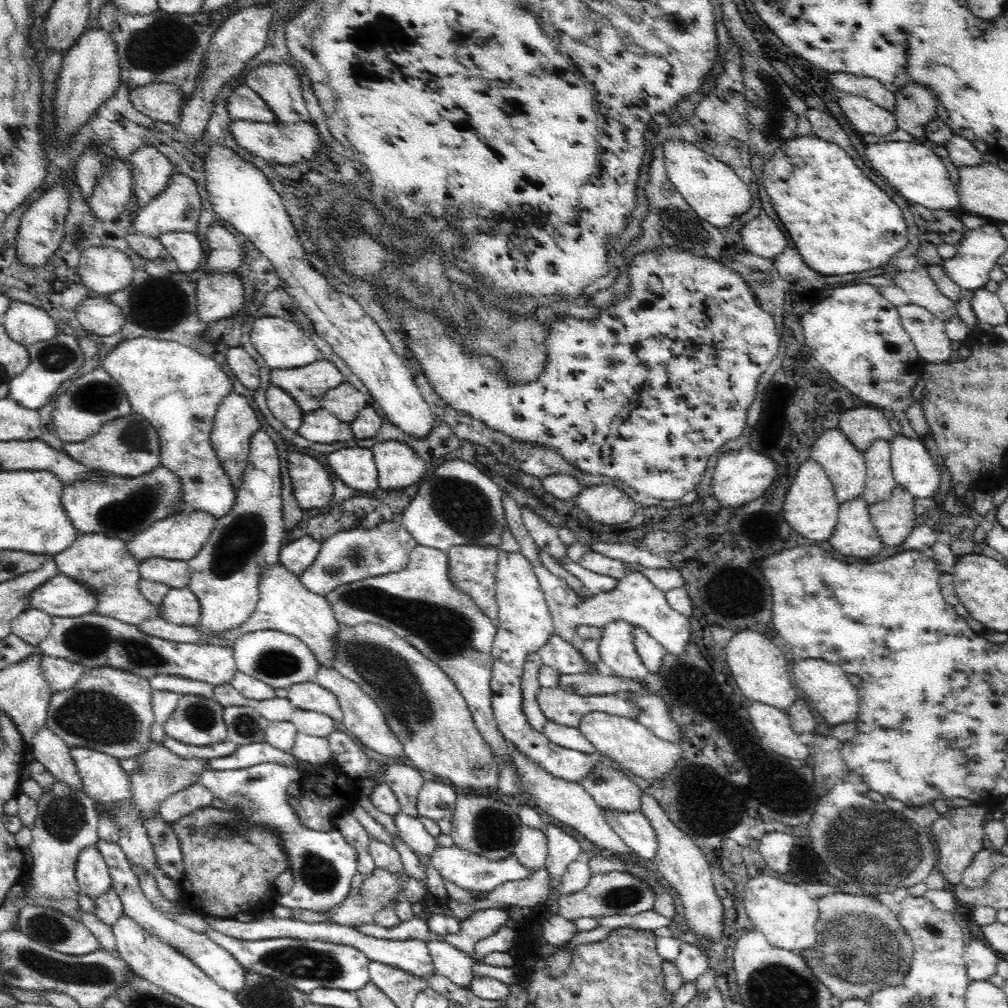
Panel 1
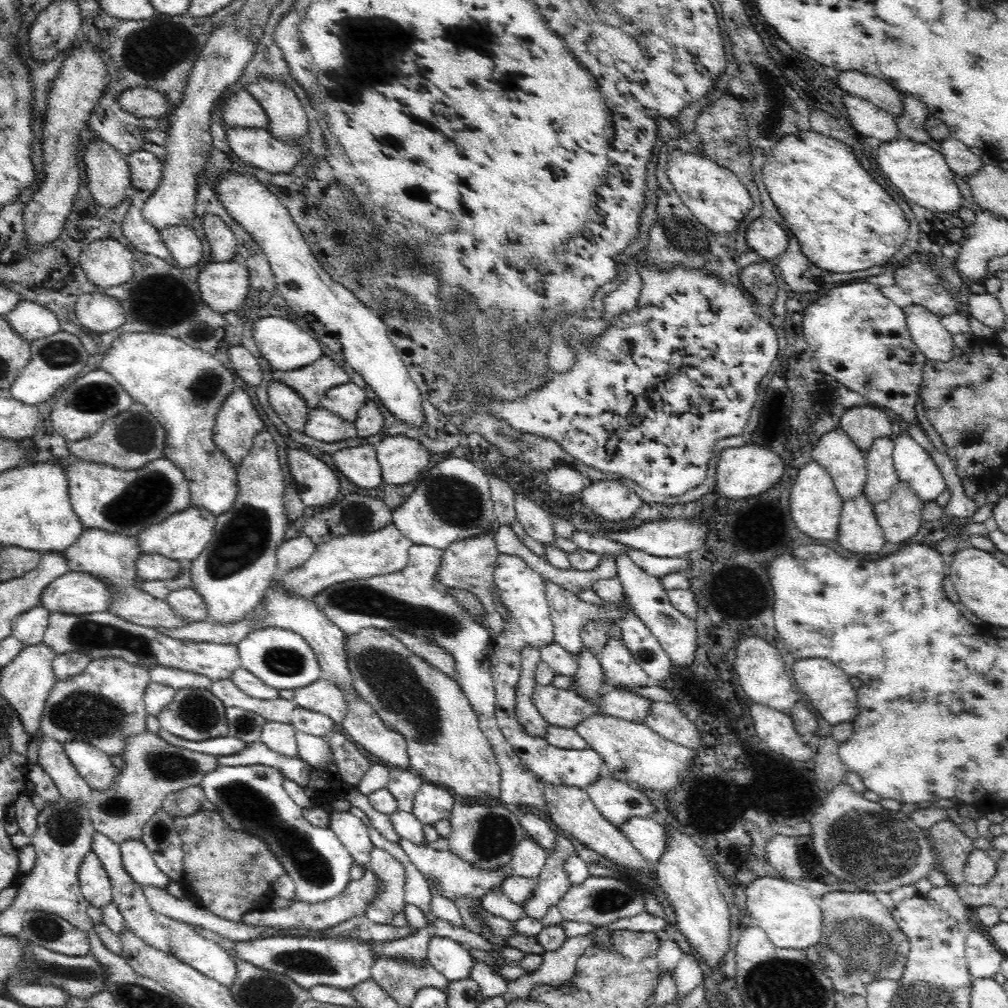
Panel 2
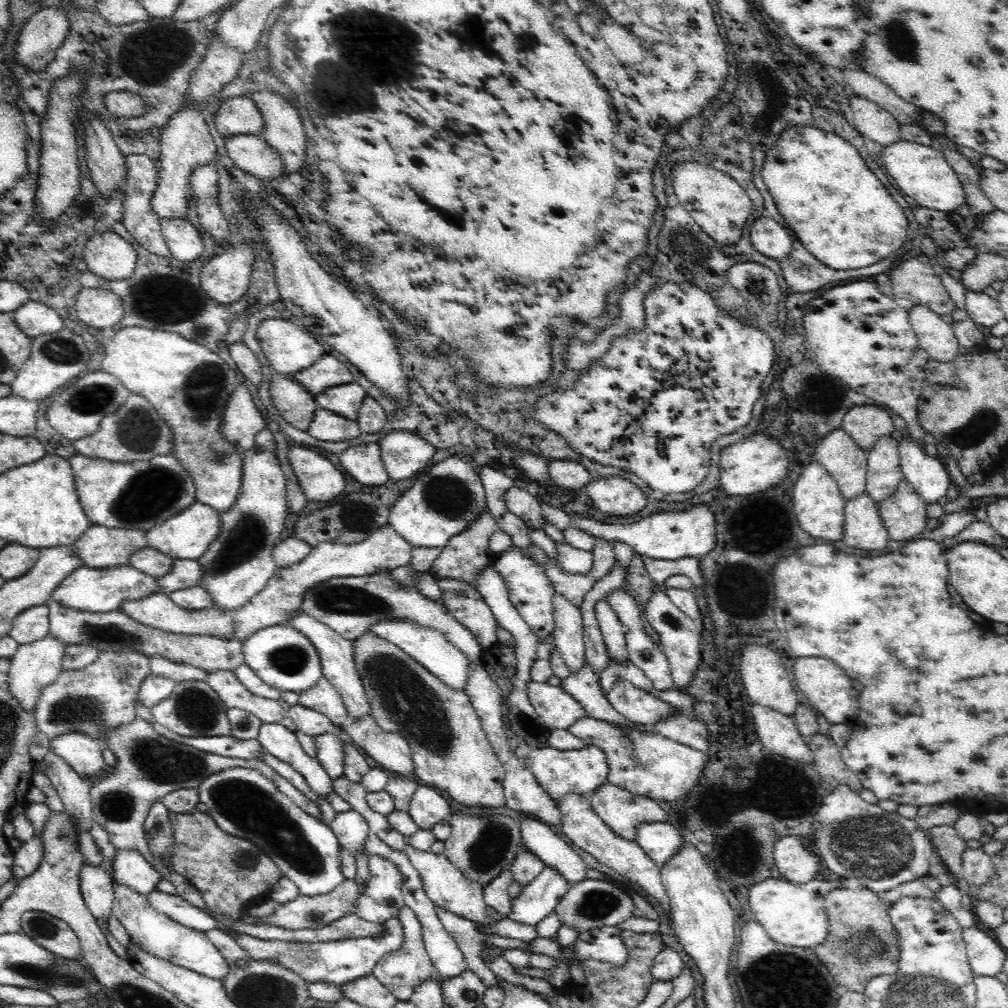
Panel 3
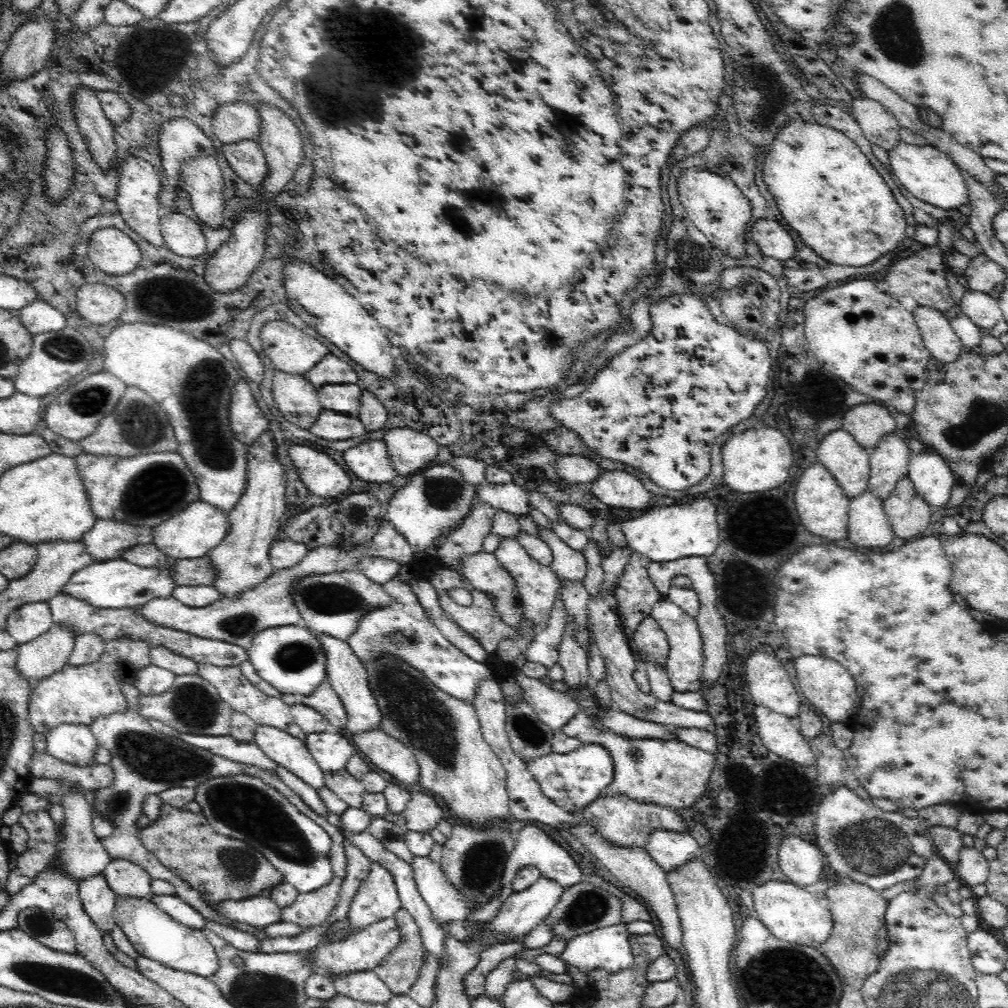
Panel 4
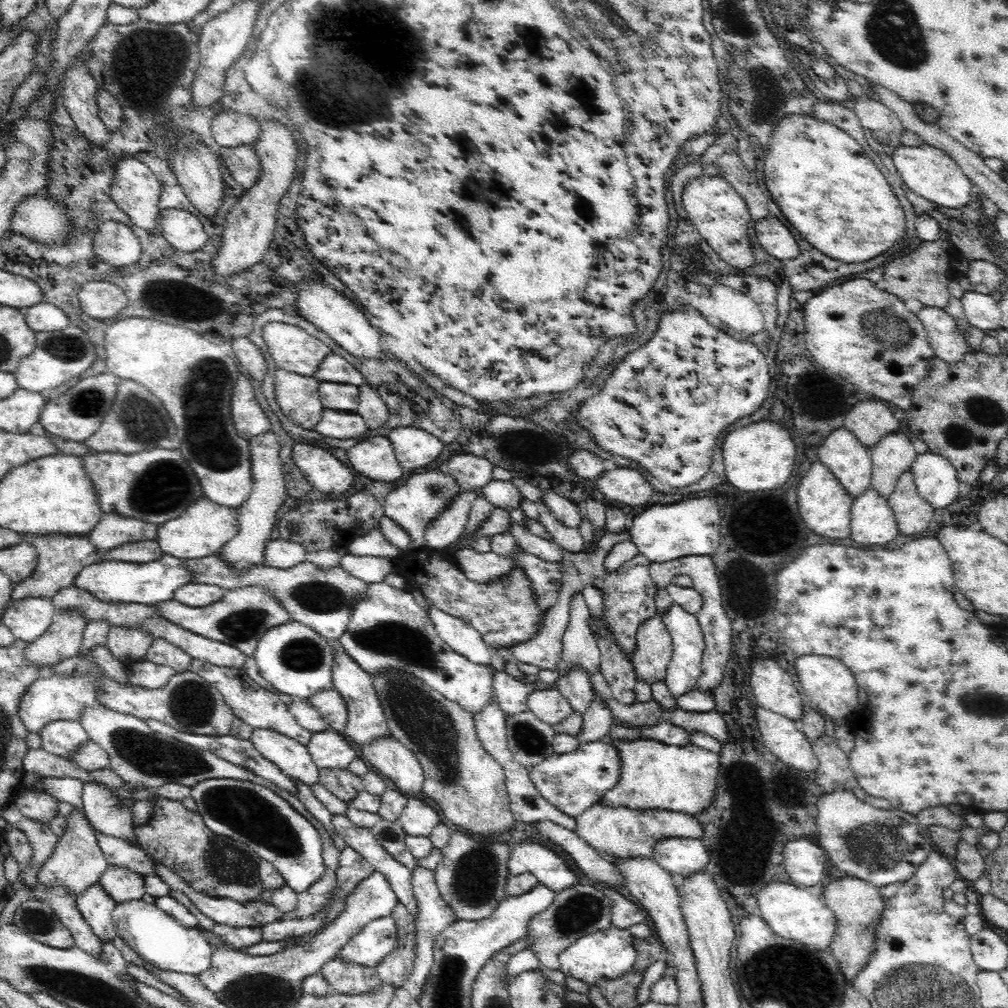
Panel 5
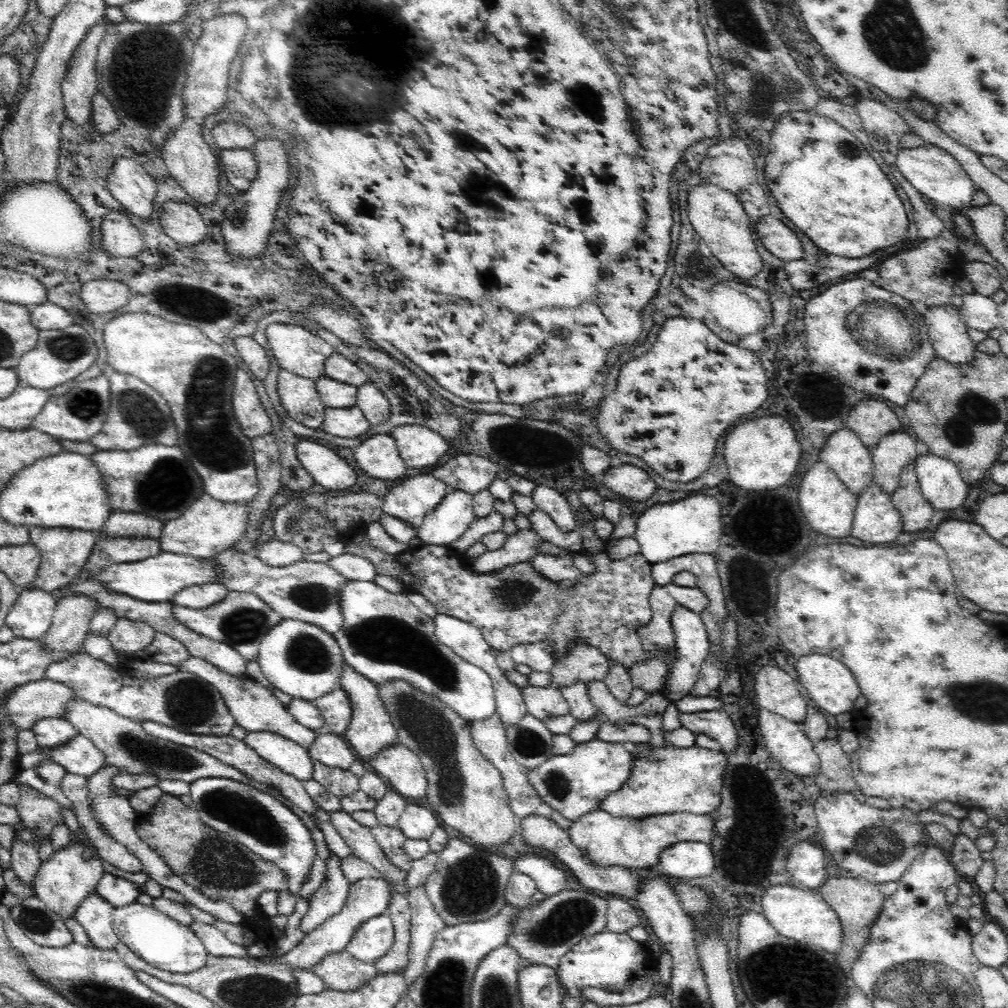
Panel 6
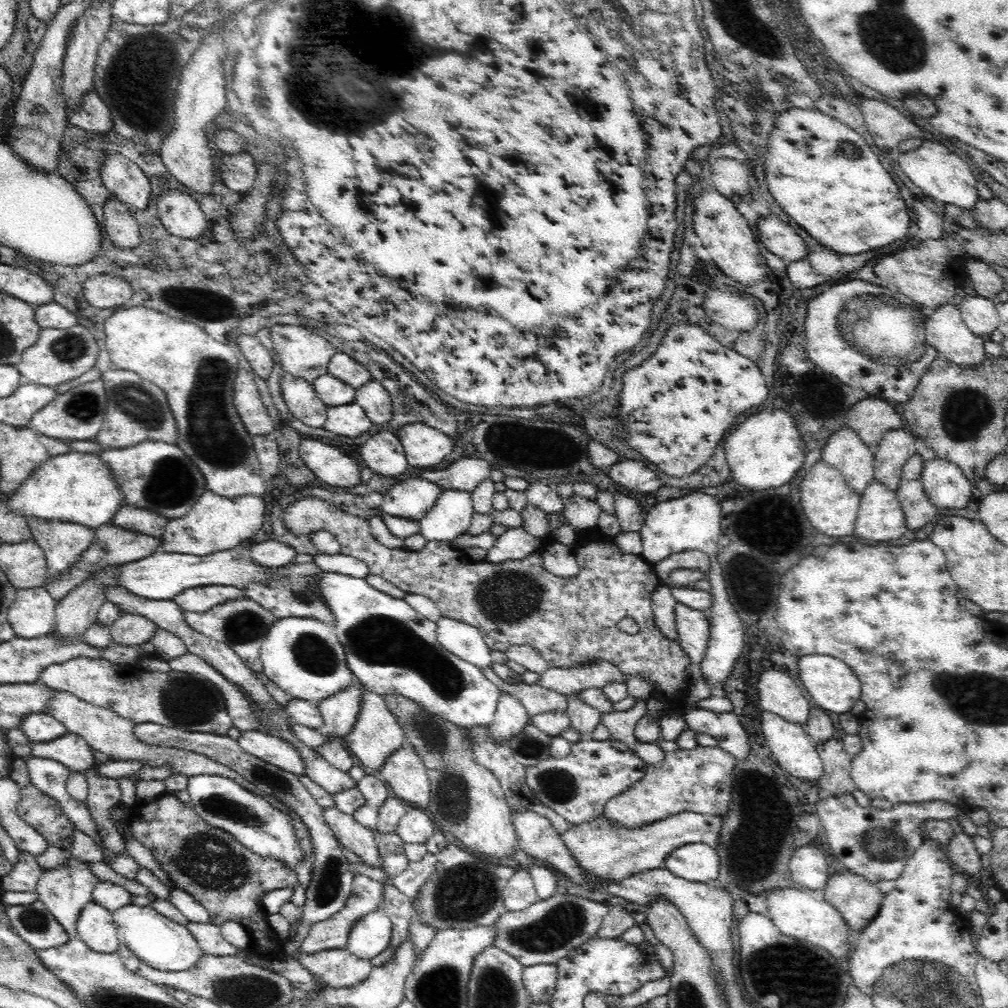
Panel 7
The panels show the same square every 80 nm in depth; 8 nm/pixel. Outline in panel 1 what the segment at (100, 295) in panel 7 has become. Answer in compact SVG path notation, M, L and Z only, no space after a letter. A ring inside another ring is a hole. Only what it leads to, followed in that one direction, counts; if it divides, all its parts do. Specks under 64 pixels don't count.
M86 296L76 308L76 314L81 328L98 336L116 334L124 326L122 310L106 296Z

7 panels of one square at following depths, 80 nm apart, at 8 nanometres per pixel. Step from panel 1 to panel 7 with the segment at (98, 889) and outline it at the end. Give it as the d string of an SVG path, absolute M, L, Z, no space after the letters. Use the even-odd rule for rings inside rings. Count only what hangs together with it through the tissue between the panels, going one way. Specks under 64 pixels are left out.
M90 901L79 912L77 922L78 939L88 946L89 950L102 954L117 953L120 946L119 935L112 915Z

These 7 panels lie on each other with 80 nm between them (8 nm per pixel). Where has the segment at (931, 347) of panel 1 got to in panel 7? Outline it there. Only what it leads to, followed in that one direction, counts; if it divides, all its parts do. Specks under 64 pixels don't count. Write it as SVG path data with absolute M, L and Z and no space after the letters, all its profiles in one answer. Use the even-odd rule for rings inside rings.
M947 304L926 317L925 338L950 363L978 367L987 357L985 341L974 334L961 317L956 306Z

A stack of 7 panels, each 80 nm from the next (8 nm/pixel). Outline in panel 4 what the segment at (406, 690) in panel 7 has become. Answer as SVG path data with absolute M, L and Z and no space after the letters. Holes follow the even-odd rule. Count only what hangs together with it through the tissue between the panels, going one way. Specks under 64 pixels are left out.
M402 565L398 575L406 577L406 584L398 579L384 582L383 590L391 602L386 607L362 614L354 632L344 641L362 664L392 655L394 659L414 667L442 692L472 705L479 684L486 679L496 679L494 667L490 663L472 660L438 631L409 586L411 576L408 565Z

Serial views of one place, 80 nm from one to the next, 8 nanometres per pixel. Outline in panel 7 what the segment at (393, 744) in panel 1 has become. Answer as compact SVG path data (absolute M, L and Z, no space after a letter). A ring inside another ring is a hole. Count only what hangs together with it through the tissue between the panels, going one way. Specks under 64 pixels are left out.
M404 743L391 754L379 770L379 777L391 794L408 806L426 811L431 797L431 782L421 756Z

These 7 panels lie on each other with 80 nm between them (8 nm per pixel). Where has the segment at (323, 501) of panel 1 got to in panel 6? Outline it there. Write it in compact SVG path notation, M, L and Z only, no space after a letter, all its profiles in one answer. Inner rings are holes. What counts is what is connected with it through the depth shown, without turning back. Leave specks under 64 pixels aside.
M308 440L299 442L296 449L297 458L314 478L315 483L331 491L355 486L356 472L347 458L341 458L330 448L316 446L316 442Z

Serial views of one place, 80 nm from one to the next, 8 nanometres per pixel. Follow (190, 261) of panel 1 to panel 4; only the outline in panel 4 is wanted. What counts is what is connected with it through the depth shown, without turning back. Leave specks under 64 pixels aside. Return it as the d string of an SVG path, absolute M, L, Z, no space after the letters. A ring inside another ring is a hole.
M179 211L162 213L161 235L174 254L194 258L206 250L206 237L200 225Z

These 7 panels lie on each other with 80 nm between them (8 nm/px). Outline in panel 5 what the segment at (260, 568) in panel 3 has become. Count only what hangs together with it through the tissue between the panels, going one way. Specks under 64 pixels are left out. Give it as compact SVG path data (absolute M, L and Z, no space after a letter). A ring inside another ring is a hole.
M270 431L250 438L249 445L251 449L251 475L254 480L254 490L244 500L244 503L237 507L240 530L238 530L236 538L226 542L218 552L226 562L233 564L236 568L241 568L241 570L246 570L244 566L263 562L262 552L264 552L266 542L271 540L271 530L276 524L276 512L278 512L278 508L287 498L285 481L283 480L283 463L279 458L280 443L277 441L276 434Z

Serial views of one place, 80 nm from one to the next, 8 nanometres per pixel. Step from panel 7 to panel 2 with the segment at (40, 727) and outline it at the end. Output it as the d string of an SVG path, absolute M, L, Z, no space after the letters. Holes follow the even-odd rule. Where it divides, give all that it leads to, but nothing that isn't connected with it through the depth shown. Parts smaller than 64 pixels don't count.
M80 740L60 743L60 745L66 757L92 790L106 790L108 786L112 786L118 769L112 765L108 754L89 742Z

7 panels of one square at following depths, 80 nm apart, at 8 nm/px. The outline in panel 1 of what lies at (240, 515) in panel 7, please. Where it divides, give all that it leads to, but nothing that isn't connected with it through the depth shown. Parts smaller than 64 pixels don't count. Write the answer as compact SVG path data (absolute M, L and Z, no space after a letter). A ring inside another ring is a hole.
M192 509L191 511L176 513L152 524L152 526L138 534L134 539L127 541L127 549L138 561L150 557L189 561L200 552L203 544L210 538L210 534L212 534L216 524L216 518L212 517L212 515L202 510Z

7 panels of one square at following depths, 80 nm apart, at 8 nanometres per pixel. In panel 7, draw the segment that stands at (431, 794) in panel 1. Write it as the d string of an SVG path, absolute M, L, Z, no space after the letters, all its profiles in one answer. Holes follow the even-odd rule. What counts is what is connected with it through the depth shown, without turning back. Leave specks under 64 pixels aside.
M408 806L395 831L404 844L425 844L436 831L427 811Z

